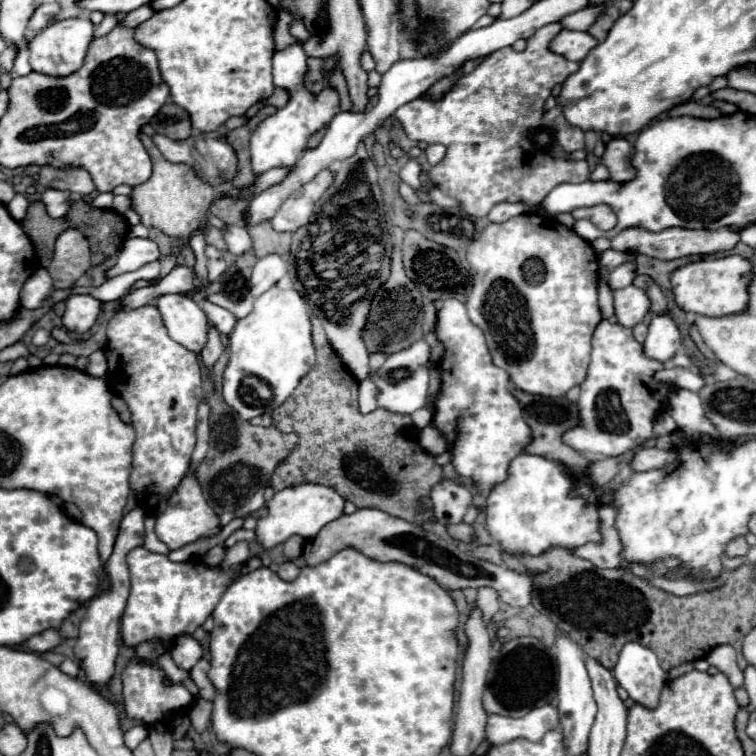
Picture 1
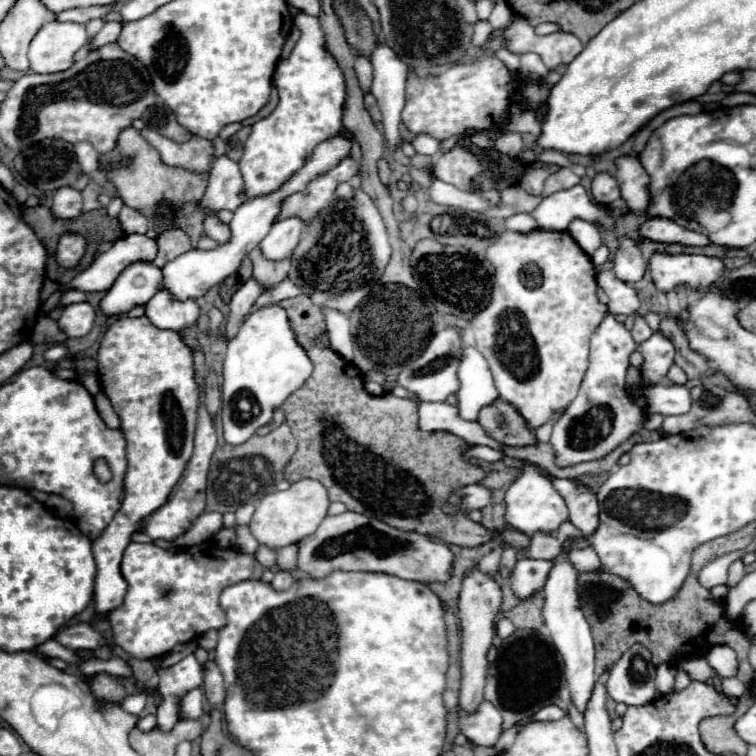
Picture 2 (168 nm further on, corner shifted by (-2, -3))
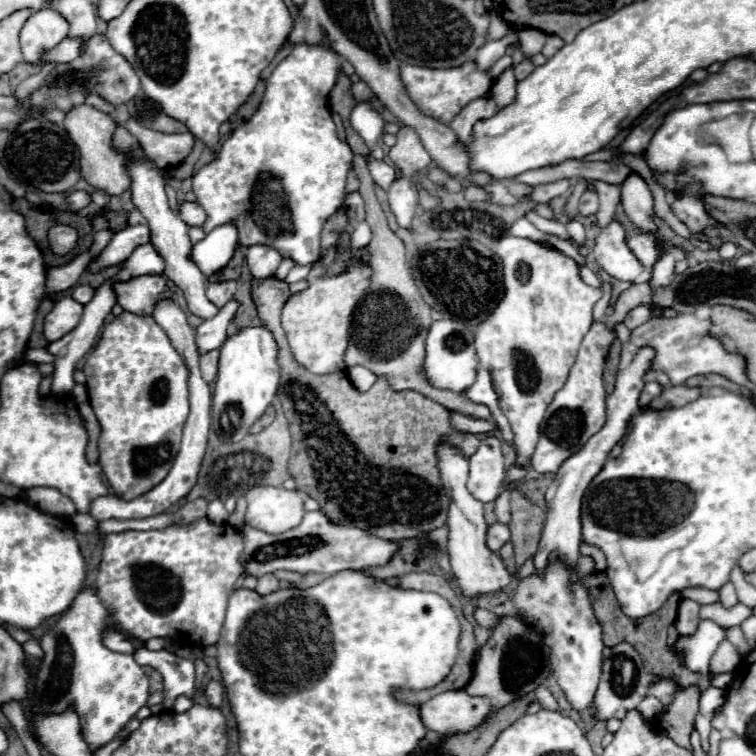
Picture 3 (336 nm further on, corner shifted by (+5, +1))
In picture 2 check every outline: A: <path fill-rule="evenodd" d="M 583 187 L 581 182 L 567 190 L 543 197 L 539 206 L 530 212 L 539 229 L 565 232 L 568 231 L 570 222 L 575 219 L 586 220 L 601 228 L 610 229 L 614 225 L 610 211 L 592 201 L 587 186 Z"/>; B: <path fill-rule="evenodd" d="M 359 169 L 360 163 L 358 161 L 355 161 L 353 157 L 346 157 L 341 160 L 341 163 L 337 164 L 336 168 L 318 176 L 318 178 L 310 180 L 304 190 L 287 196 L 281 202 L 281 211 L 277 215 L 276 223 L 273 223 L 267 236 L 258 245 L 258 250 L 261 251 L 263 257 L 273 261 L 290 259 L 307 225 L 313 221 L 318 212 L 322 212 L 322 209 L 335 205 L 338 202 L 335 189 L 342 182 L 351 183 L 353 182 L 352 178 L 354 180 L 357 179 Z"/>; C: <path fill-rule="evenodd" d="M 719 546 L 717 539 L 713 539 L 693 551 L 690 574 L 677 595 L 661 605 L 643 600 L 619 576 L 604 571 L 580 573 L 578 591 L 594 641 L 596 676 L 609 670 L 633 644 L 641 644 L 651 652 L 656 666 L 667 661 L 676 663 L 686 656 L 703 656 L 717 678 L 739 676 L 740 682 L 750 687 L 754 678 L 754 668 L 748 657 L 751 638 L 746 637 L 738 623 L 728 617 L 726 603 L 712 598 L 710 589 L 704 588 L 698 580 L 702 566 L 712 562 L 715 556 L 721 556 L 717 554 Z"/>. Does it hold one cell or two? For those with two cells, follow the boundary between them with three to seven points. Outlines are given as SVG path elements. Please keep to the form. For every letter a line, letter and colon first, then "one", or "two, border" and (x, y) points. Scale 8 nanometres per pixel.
A: one
B: two, border (276, 221), (290, 216), (297, 216), (306, 226)
C: two, border (705, 656), (704, 654), (712, 646), (717, 643), (725, 643), (737, 656), (739, 675)

